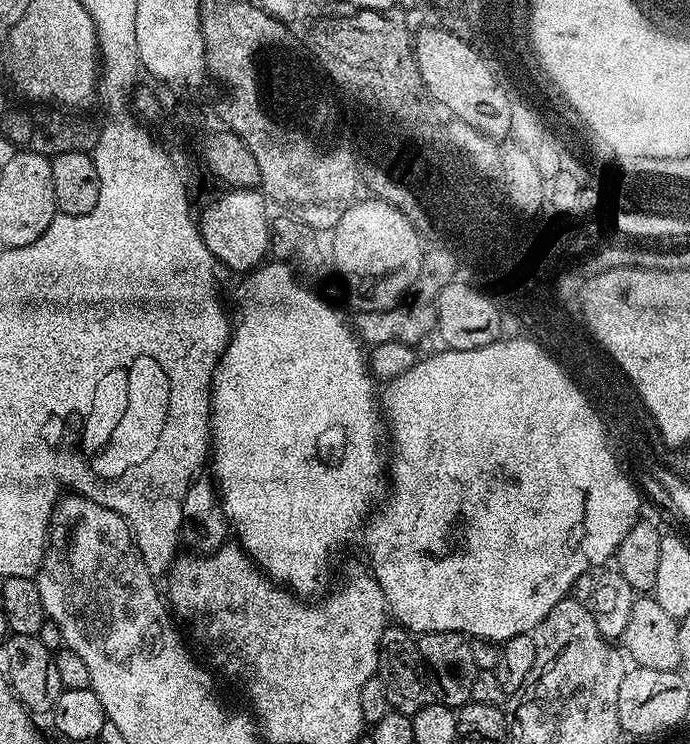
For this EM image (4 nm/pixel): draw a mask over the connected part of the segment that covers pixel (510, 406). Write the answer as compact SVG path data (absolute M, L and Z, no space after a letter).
M501 338L491 348L479 348L478 350L458 350L448 356L423 357L422 362L416 363L406 374L402 374L398 380L391 381L392 396L384 398L382 412L390 421L390 498L383 501L382 506L375 509L374 515L367 521L366 533L368 532L368 552L372 555L372 568L378 586L382 586L384 597L388 603L391 619L399 627L407 628L413 634L423 634L433 630L455 630L464 633L469 638L476 636L526 636L530 630L535 630L542 622L546 612L549 612L553 604L569 595L568 588L576 584L592 568L592 564L609 563L610 558L615 557L616 547L620 543L620 528L628 528L628 512L636 512L636 502L628 496L628 487L620 480L620 472L611 472L608 468L608 459L602 455L602 446L596 440L594 433L596 416L588 416L587 409L580 408L580 398L570 392L570 385L564 384L563 376L556 376L556 368L547 369L540 361L540 354L532 352L531 345L514 344L510 338Z

